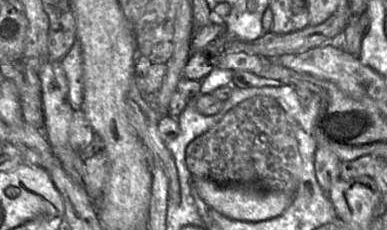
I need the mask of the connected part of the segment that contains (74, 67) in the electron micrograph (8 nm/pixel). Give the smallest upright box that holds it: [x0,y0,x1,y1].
[61,39,83,110]

